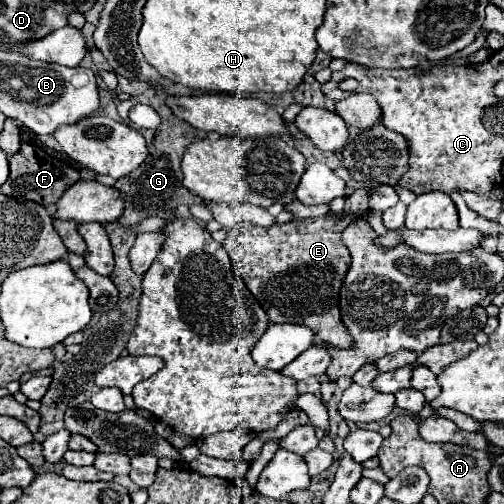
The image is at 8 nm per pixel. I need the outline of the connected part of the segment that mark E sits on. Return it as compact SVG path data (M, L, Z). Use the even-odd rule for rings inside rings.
M320 216L310 220L292 220L262 228L250 222L238 222L226 236L224 248L230 254L234 272L244 280L254 298L266 310L270 322L288 322L308 326L318 342L332 346L350 346L350 334L340 320L338 290L350 266L350 252L342 244L342 230L356 216Z

